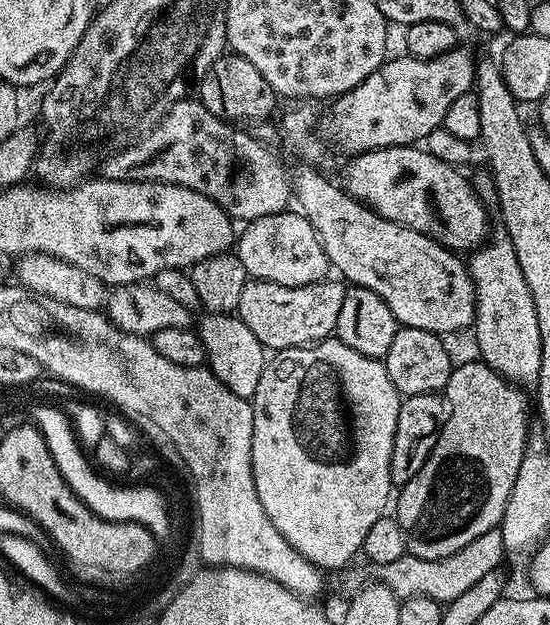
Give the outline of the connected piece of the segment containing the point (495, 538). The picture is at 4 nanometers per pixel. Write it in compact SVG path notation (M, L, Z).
M495 529L476 537L476 541L471 544L464 545L460 553L454 553L452 557L444 557L440 561L424 561L407 553L396 561L379 563L373 568L373 578L388 585L388 589L392 589L392 593L400 601L408 597L432 597L437 603L445 605L456 601L456 597L460 597L464 589L472 589L472 585L476 585L476 581L480 581L484 573L499 570L501 563L498 562L502 555L504 556L502 533Z

